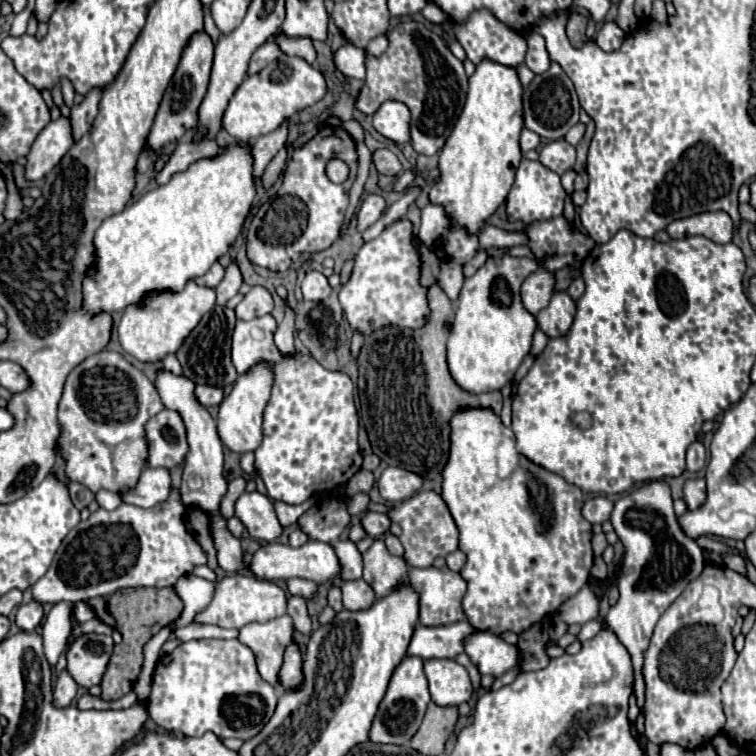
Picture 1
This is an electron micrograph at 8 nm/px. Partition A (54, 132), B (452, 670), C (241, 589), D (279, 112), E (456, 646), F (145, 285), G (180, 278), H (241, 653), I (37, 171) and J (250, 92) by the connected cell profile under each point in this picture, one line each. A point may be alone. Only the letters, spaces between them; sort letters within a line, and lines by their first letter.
A I
B
C
D J
E
F G
H

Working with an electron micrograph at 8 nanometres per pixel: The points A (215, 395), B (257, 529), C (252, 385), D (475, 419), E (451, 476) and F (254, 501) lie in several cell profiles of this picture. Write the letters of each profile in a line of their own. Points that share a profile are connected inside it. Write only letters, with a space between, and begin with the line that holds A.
A
B F
C
D E

